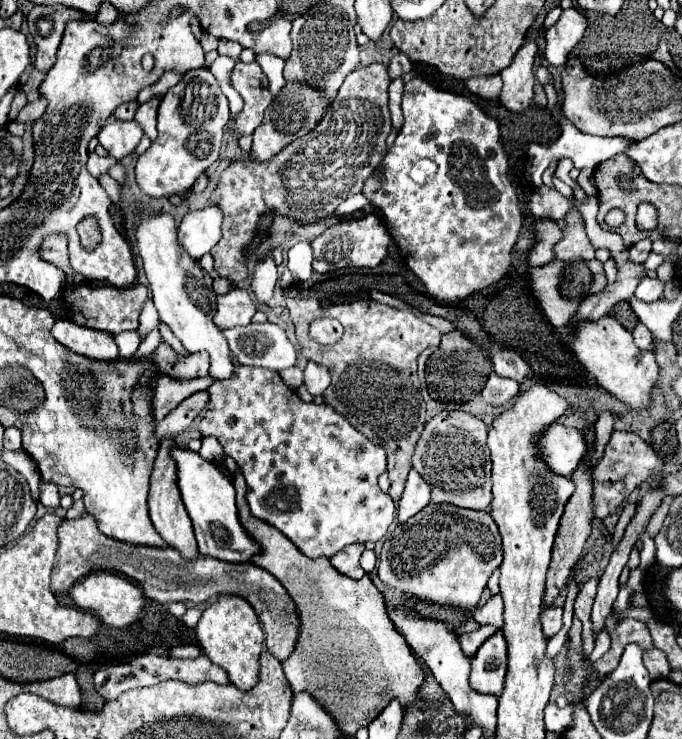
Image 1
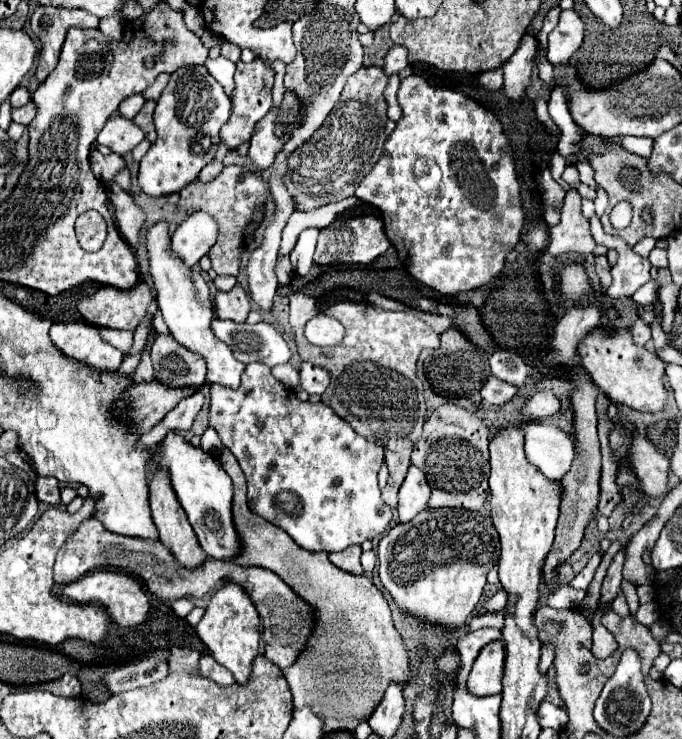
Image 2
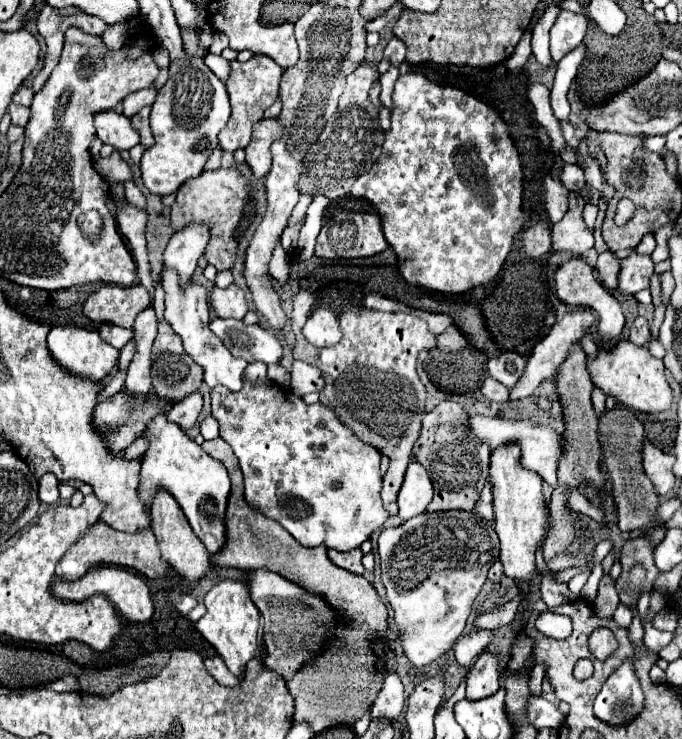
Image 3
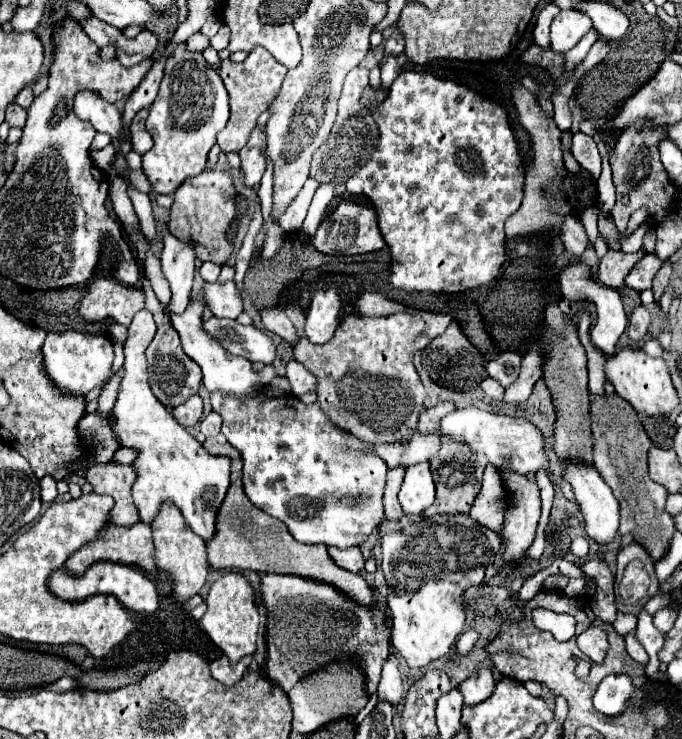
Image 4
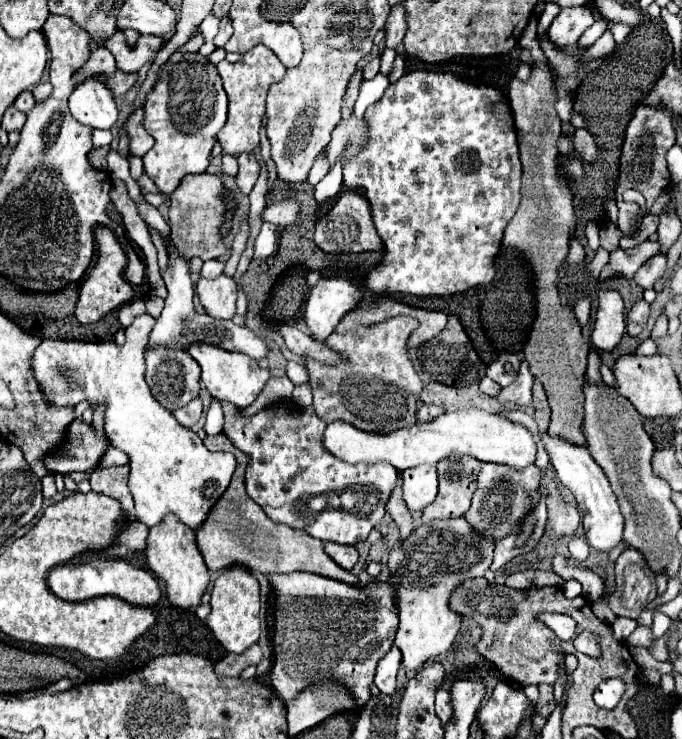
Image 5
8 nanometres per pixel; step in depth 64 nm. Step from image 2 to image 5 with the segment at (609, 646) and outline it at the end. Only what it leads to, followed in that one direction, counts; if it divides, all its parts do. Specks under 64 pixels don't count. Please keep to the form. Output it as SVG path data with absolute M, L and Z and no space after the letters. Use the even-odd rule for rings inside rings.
M580 632L574 638L574 646L578 652L592 656L592 658L600 658L600 644L598 644L598 636L592 632Z

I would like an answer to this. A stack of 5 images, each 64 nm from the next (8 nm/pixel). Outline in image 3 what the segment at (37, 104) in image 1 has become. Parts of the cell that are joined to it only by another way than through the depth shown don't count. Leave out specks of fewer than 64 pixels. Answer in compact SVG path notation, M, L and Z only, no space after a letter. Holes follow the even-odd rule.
M10 104L8 106L8 112L10 112L10 116L12 116L12 124L16 124L16 126L26 126L28 124L28 120L30 120L30 108L26 108L26 106L16 106L16 104Z

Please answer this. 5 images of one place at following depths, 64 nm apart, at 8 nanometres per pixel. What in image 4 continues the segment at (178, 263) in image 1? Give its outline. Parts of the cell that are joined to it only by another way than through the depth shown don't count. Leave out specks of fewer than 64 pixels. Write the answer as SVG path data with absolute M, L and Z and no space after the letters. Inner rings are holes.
M190 296L190 304L182 314L172 314L172 326L174 330L180 334L182 340L182 348L184 352L202 368L204 372L204 386L214 392L214 390L222 390L222 392L230 392L230 394L238 394L238 396L248 396L248 392L252 392L252 388L256 388L258 384L268 384L272 378L276 378L276 370L274 366L266 366L262 372L252 372L252 364L248 360L244 360L242 356L232 356L228 350L222 348L222 344L210 336L208 332L204 332L202 324L204 324L204 302L202 300L194 300Z

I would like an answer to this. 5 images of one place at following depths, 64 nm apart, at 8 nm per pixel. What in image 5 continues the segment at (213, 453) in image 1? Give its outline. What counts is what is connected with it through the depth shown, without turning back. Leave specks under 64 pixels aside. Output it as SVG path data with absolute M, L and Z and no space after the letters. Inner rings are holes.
M212 400L208 412L206 412L206 422L204 422L204 432L208 436L222 432L222 424L224 424L224 416L222 416L222 408L216 400Z

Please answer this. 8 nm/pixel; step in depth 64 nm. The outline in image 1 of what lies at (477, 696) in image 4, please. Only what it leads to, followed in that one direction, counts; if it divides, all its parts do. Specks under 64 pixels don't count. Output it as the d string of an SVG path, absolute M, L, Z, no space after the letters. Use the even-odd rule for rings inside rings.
M498 630L472 656L472 688L482 694L500 696L504 688L506 664L506 640L502 636L502 630Z

